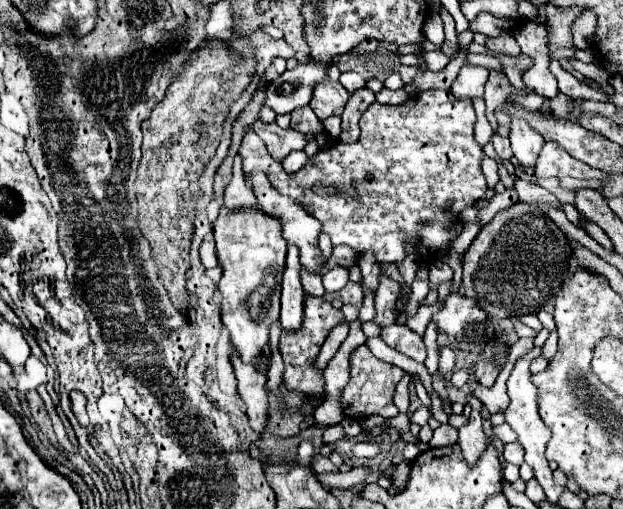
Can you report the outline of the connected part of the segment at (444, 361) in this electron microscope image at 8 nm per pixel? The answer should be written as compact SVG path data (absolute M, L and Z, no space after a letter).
M440 348L440 362L438 362L438 374L444 378L448 372L452 372L456 366L456 354L452 348Z

